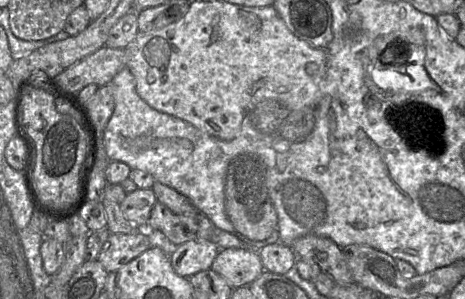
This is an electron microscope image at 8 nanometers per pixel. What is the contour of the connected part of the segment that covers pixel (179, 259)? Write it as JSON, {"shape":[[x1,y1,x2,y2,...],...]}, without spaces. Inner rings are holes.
{"shape":[[190,240,177,246,170,257,171,265,176,274,190,277,209,269,219,251,211,240]]}

